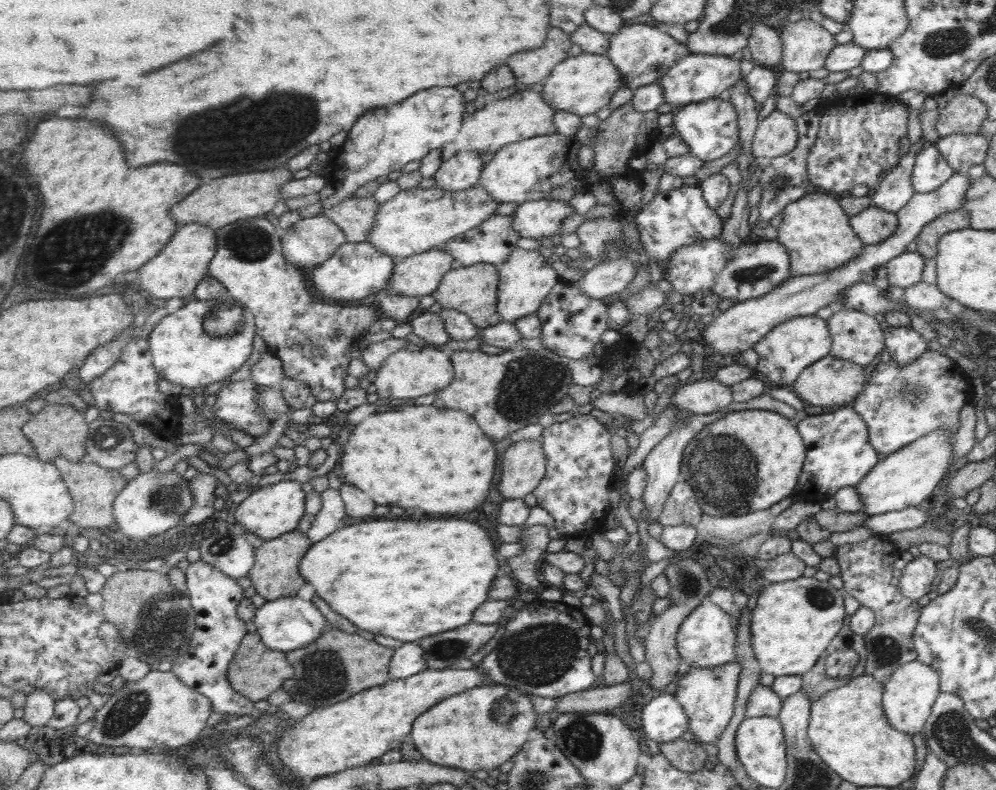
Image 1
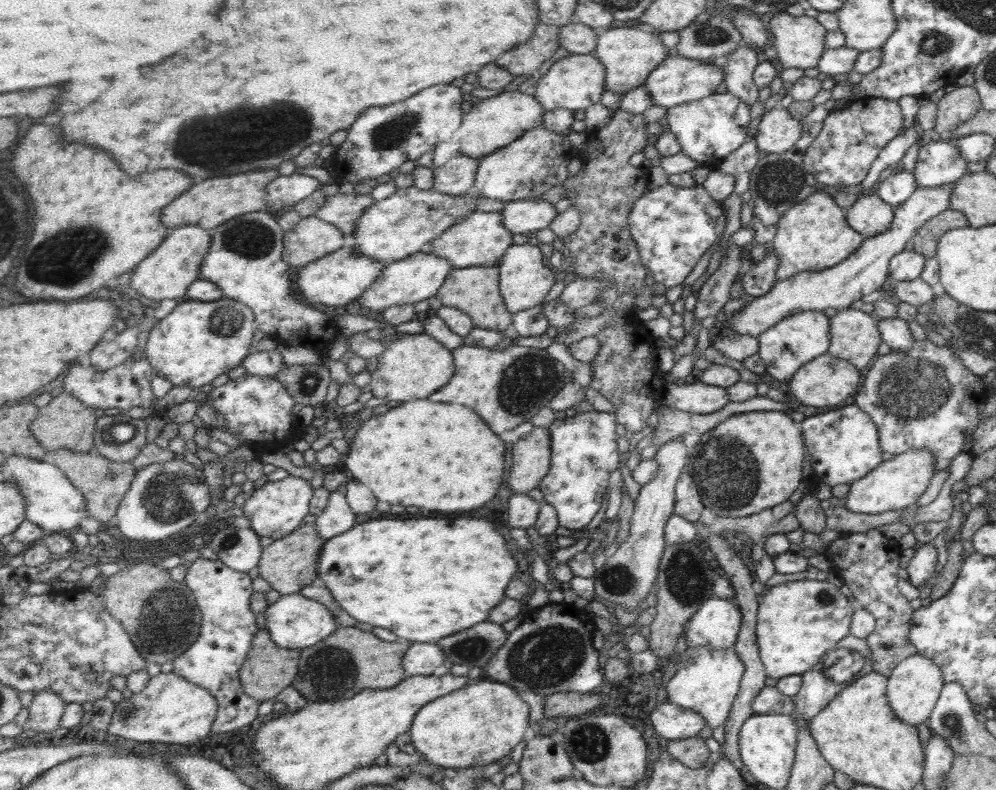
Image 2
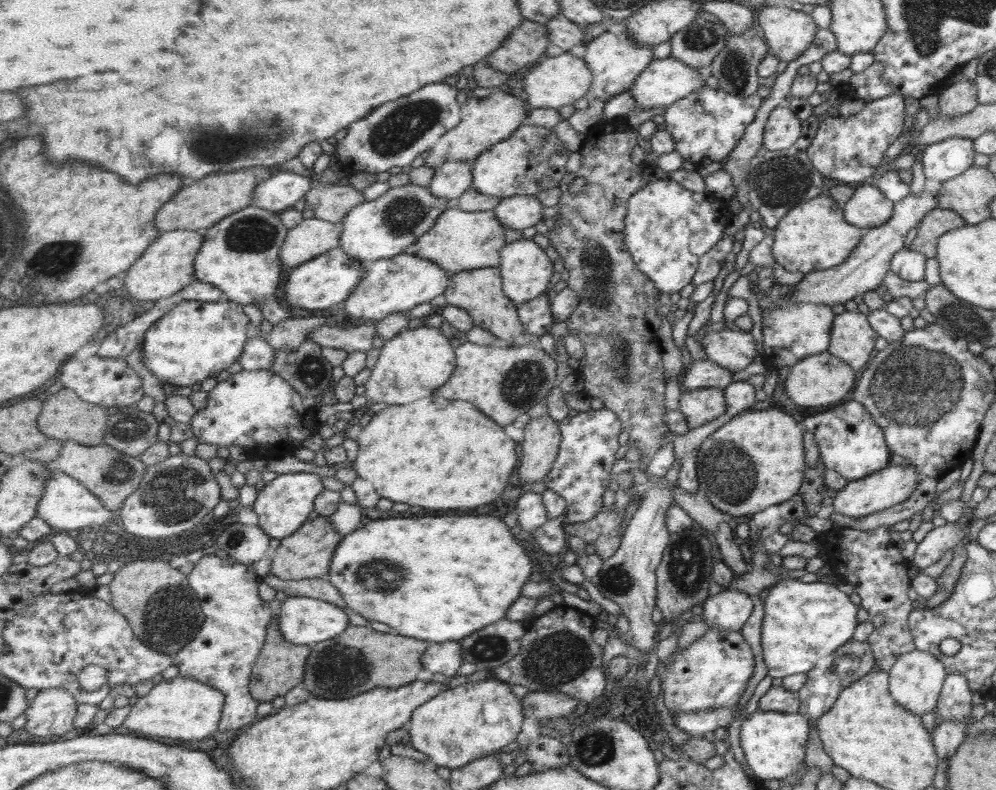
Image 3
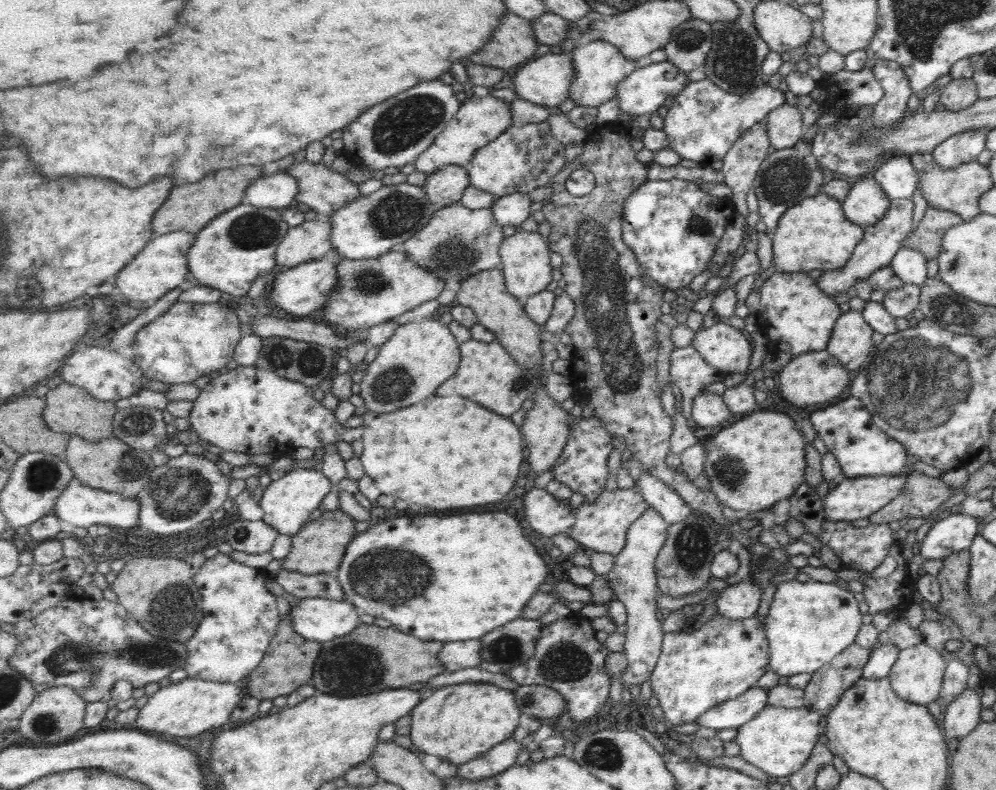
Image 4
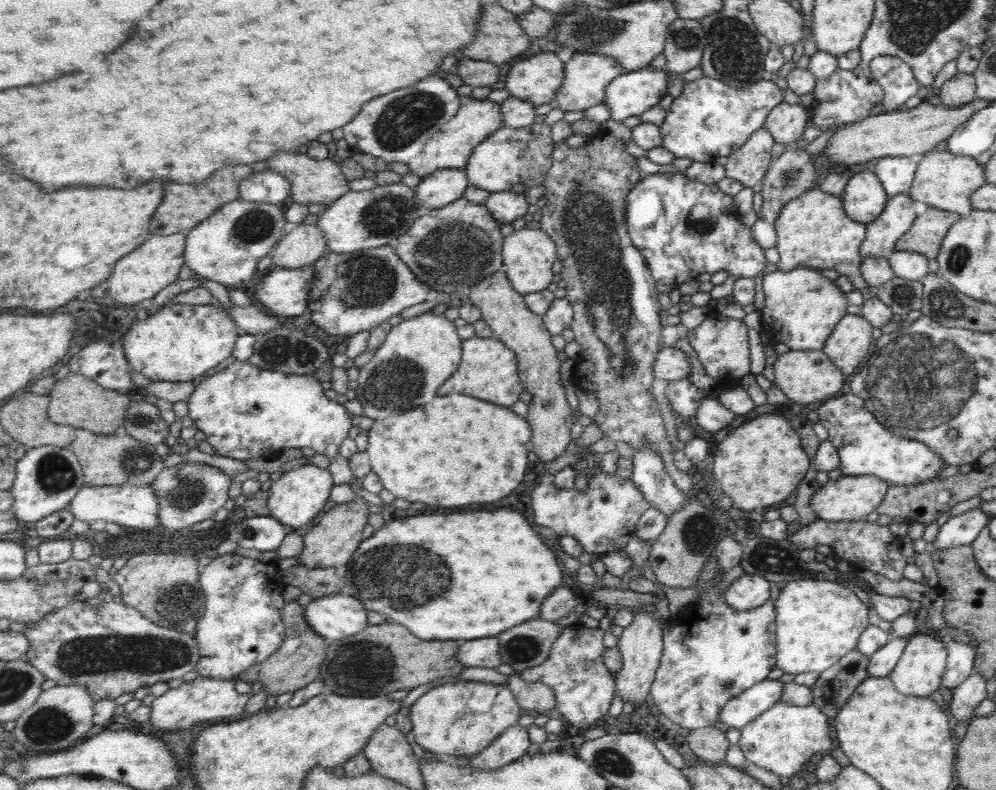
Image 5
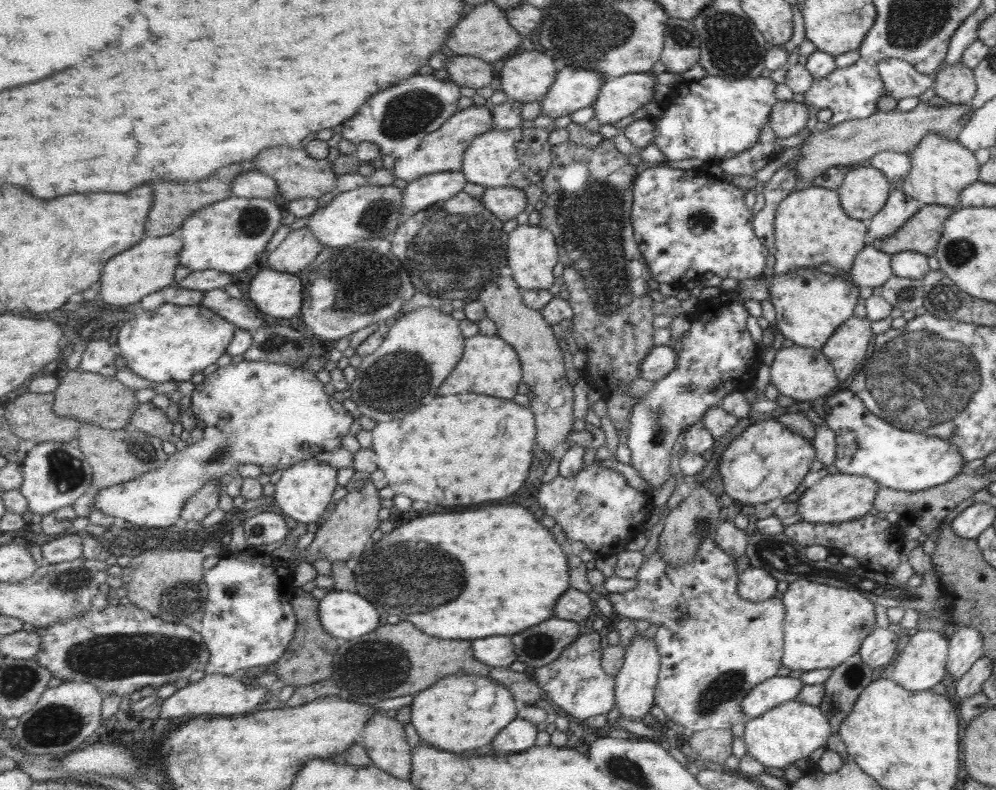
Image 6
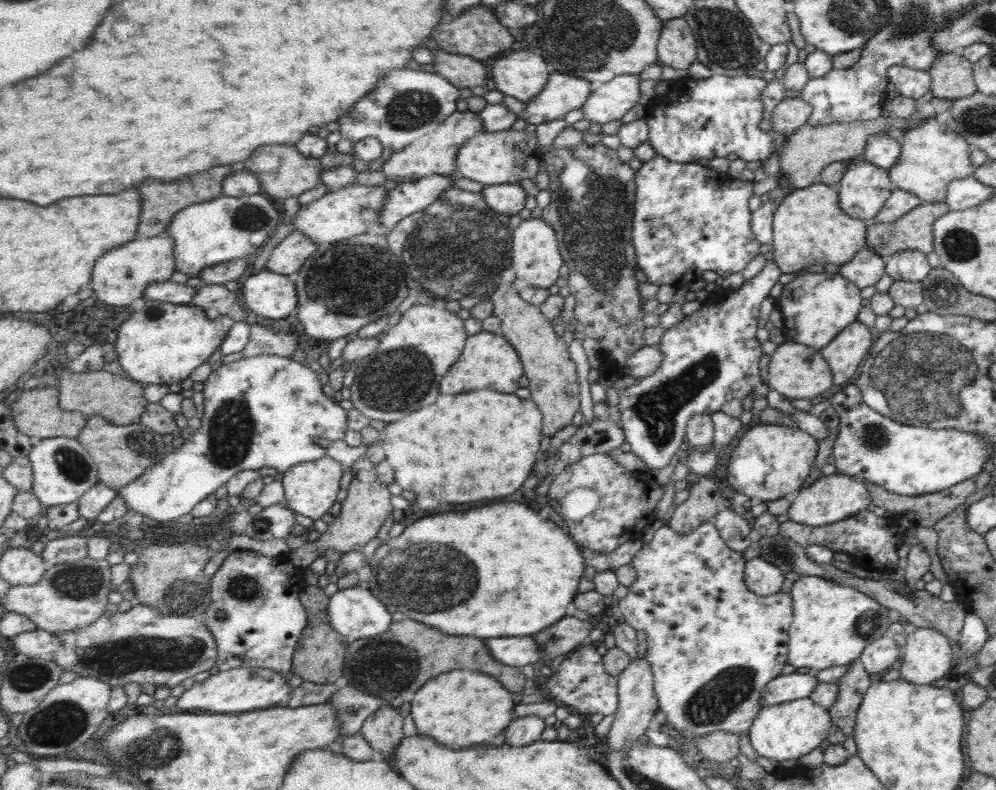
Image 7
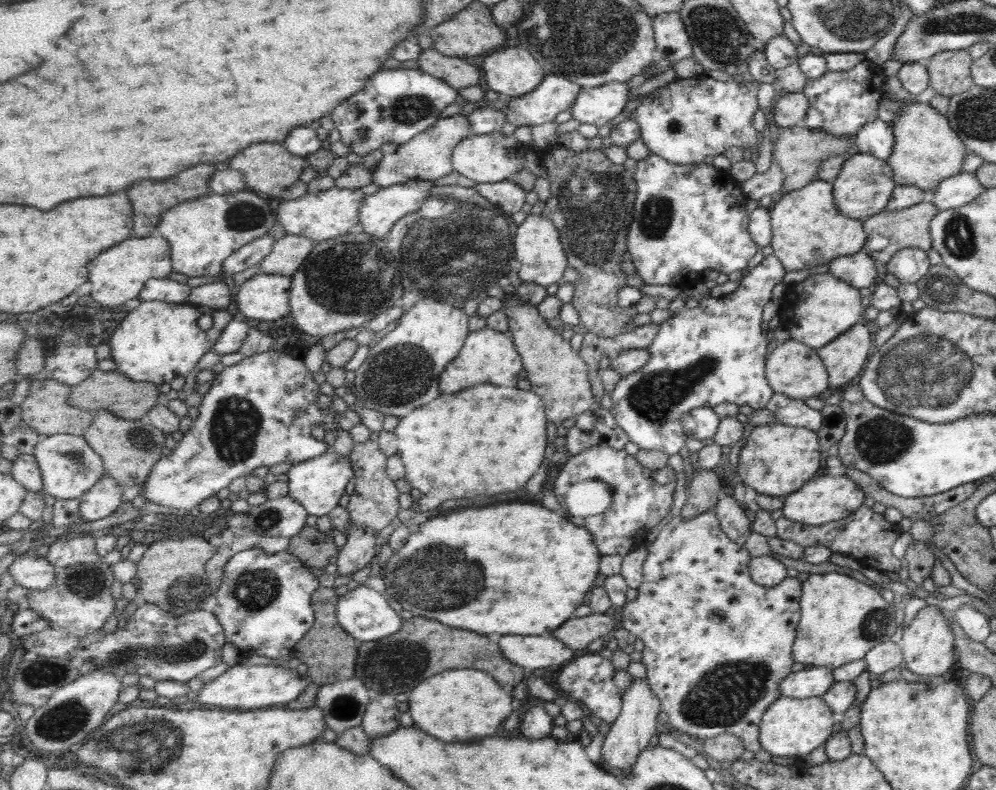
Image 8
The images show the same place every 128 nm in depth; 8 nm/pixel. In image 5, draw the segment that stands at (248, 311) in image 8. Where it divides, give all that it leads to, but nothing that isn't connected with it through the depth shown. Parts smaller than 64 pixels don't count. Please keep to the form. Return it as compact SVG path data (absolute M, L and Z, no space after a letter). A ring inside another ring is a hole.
M314 265L298 270L278 266L273 272L262 276L254 300L280 316L307 316L316 271Z

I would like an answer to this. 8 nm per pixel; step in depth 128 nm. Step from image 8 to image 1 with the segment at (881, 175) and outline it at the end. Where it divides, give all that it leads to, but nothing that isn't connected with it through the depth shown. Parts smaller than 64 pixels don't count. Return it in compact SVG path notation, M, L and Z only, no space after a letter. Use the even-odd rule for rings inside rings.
M876 206L866 207L864 211L848 218L852 231L865 245L878 244L896 233L898 220L896 213L886 212Z

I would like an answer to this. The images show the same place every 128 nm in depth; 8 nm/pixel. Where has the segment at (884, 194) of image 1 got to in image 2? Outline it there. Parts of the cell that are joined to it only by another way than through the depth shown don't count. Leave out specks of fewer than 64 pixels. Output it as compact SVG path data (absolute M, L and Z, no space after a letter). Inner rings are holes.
M904 169L897 174L890 175L882 181L877 188L876 194L886 202L890 207L894 208L896 205L905 202L918 187L915 176L908 173Z

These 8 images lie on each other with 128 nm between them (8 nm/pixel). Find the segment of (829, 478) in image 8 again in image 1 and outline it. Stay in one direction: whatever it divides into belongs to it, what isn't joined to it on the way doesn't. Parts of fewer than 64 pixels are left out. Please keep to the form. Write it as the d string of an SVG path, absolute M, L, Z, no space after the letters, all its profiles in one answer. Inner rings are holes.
M936 429L918 440L886 455L873 470L855 486L868 515L901 511L925 505L936 485L949 473L953 459L954 437L944 429Z

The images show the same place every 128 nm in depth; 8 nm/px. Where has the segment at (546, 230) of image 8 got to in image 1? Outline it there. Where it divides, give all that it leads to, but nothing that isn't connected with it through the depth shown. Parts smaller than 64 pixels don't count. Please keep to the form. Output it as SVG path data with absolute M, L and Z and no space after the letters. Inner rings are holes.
M521 247L512 253L511 260L504 264L500 275L499 311L503 320L511 323L516 323L525 316L539 312L544 301L562 280L544 254L541 254L540 251L525 250Z

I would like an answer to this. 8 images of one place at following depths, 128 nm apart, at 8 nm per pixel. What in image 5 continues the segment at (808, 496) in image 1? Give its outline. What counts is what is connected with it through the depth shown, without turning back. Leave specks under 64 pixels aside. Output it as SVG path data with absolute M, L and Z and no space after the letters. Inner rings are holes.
M839 393L815 406L819 422L828 431L828 439L837 448L839 469L843 475L876 476L889 485L916 485L936 480L945 462L928 445L892 434L865 407L864 400L852 393Z

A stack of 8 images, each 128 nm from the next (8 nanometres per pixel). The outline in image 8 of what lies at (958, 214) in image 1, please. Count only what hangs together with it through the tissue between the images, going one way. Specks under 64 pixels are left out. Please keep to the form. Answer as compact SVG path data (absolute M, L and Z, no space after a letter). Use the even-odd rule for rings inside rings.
M921 203L913 205L909 208L901 209L900 211L886 211L870 216L867 220L863 221L863 230L867 234L868 239L878 234L888 240L888 246L883 250L868 250L866 247L863 249L866 254L880 267L890 262L890 258L894 256L895 252L903 248L920 248L920 250L930 250L931 237L930 237L930 221L939 212L938 208L932 203Z

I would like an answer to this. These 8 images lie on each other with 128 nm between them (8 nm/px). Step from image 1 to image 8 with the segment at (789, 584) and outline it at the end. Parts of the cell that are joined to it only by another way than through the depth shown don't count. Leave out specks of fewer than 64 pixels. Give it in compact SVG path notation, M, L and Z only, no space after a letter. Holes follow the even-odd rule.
M843 573L811 574L801 582L801 617L793 642L793 659L813 667L838 668L847 662L860 660L874 646L890 641L898 624L894 620L897 604L889 604L882 595L870 585L866 585Z

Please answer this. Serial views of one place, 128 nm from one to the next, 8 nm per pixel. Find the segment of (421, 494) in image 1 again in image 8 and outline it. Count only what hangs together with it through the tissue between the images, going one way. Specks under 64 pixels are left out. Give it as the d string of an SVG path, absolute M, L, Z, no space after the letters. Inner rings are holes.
M484 382L458 394L444 394L412 416L401 418L395 428L401 444L398 454L408 464L406 480L424 494L442 500L474 498L474 492L492 496L514 492L534 478L546 460L546 412L543 396L518 387L502 388Z

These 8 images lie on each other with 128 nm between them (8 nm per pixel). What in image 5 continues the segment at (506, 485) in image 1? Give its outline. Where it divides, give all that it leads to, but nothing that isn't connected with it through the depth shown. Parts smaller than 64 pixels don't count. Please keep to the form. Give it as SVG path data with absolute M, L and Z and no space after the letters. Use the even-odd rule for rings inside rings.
M506 272L488 276L482 283L467 291L464 297L482 309L483 318L493 328L495 338L515 349L519 356L520 376L533 396L527 416L535 431L532 448L547 463L560 458L572 442L572 426L576 424L579 414L566 398L566 384L562 382L564 378L560 372L560 350L552 342L554 336L547 327L545 317L528 306L525 295L516 290Z

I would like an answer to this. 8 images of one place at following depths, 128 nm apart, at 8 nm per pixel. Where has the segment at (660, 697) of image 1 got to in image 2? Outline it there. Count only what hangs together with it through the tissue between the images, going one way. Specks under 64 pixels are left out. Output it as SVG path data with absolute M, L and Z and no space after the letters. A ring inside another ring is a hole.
M669 700L655 708L651 720L659 735L669 741L698 737L706 726L700 714Z

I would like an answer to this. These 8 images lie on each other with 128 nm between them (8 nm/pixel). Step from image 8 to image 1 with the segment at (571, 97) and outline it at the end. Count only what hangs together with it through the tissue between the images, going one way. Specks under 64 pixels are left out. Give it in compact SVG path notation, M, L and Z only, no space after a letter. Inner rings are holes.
M648 23L626 25L620 32L609 36L611 47L608 56L623 72L624 86L635 91L641 86L660 82L679 63L679 60L692 53L687 43L678 42L670 34Z

